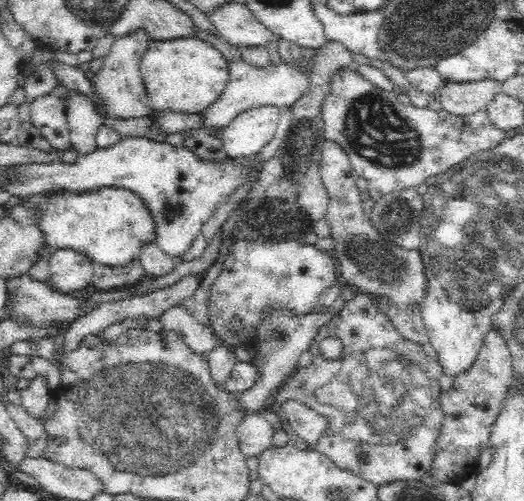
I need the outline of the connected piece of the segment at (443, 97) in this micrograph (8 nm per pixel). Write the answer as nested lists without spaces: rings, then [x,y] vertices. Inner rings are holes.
[[[493,79],[466,83],[447,82],[437,98],[444,111],[464,117],[477,113],[478,110],[487,110],[490,101],[502,92],[500,85],[499,81]]]

